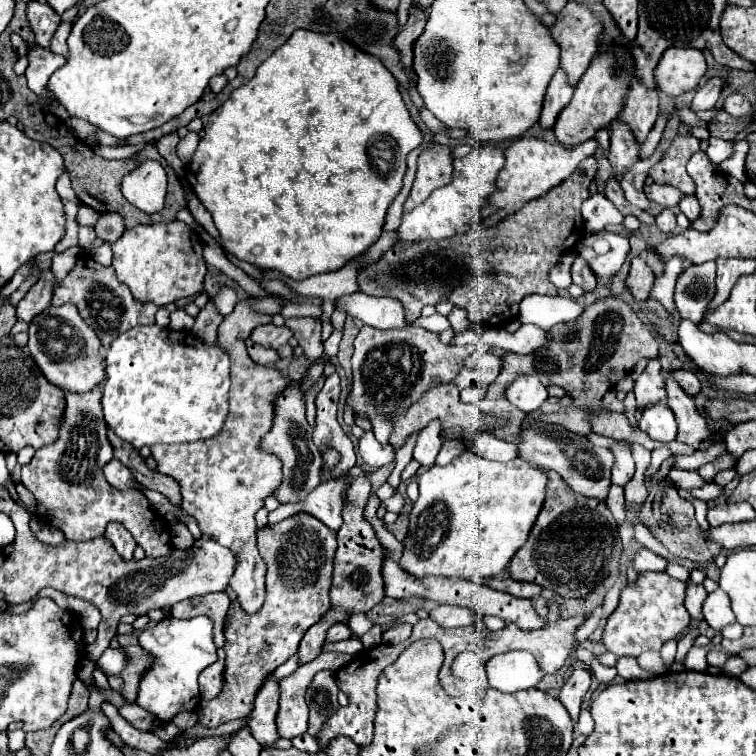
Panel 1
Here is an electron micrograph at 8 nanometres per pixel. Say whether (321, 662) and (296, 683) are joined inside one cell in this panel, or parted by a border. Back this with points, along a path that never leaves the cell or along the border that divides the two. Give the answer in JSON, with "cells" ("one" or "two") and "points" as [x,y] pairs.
{"cells":"one","points":[[308,672]]}

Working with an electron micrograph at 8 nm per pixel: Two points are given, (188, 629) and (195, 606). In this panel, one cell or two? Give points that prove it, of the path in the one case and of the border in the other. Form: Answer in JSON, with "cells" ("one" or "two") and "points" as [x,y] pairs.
{"cells":"two","points":[[169,616],[181,620],[197,616],[211,617],[215,625],[213,634],[214,643],[216,644],[217,648]]}

